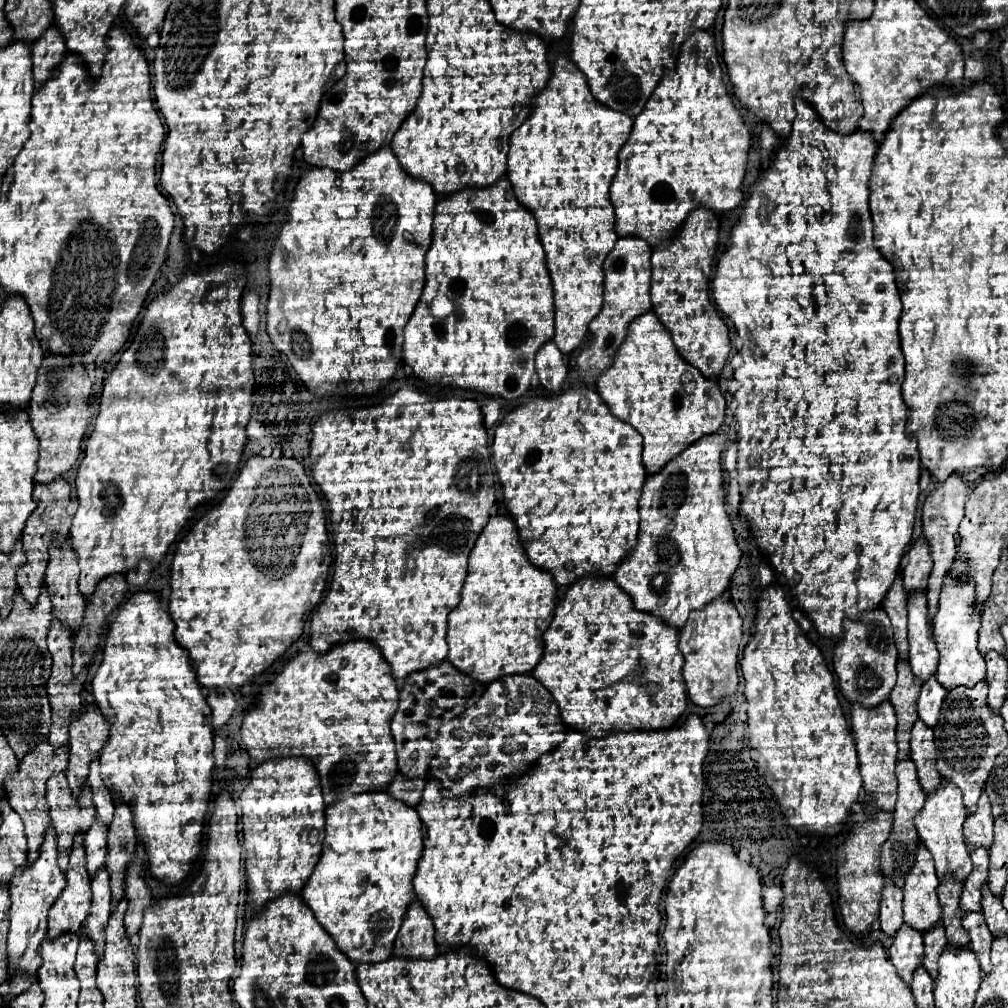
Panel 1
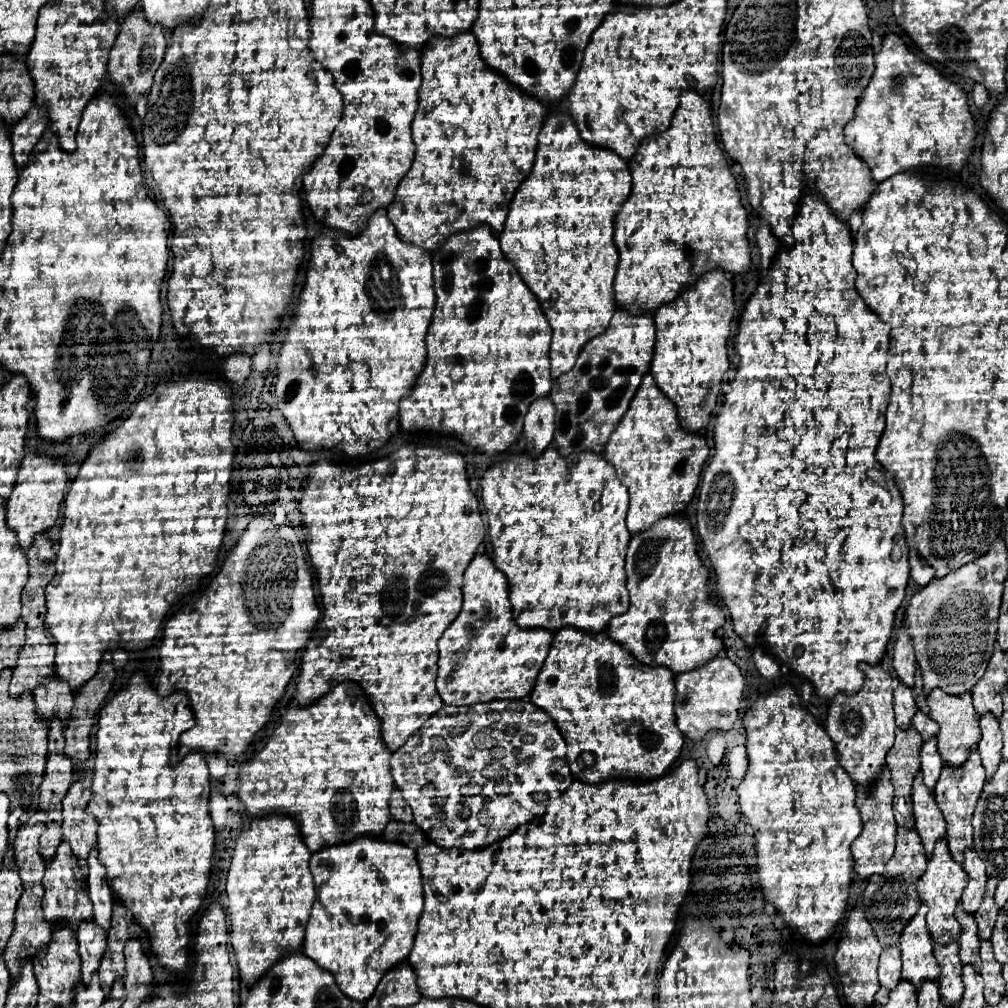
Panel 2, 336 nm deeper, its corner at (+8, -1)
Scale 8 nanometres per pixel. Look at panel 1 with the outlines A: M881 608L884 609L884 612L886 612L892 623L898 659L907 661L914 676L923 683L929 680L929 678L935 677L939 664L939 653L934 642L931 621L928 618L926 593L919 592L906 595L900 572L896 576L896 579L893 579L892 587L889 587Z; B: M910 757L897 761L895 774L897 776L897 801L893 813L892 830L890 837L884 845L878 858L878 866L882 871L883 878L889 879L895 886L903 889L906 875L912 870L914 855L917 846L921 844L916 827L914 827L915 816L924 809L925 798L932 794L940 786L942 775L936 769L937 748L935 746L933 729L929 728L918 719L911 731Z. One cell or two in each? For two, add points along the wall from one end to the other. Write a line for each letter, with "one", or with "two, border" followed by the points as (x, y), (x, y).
A: two, border (909, 595), (906, 600), (907, 660)
B: two, border (910, 757), (915, 766), (921, 788), (927, 794)

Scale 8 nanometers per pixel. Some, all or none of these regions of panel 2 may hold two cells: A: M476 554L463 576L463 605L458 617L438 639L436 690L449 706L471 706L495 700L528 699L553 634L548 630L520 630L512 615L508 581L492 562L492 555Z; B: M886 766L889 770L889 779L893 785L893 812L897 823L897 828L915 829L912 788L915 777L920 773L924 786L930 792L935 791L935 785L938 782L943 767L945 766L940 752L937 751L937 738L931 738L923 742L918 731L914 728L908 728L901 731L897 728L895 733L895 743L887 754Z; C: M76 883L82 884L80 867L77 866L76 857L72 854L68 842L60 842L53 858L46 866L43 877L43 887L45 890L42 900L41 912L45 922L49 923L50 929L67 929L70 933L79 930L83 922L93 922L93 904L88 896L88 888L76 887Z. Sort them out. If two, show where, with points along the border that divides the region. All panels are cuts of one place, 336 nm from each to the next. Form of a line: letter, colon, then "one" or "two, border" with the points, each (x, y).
A: one
B: two, border (923, 742), (919, 750), (920, 772)
C: one

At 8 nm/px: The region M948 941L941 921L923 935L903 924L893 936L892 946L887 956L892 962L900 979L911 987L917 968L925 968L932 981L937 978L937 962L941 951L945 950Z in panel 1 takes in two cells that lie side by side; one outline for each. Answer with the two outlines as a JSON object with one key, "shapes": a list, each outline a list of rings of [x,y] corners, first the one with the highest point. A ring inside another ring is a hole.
{"shapes":[[[[941,921],[929,932],[923,934],[925,955],[923,958],[923,968],[930,974],[932,981],[937,978],[937,962],[940,959],[941,951],[948,945],[947,936]]],[[[903,924],[893,936],[892,946],[887,952],[887,956],[906,986],[911,987],[916,969],[923,967],[924,955],[922,933]]]]}

